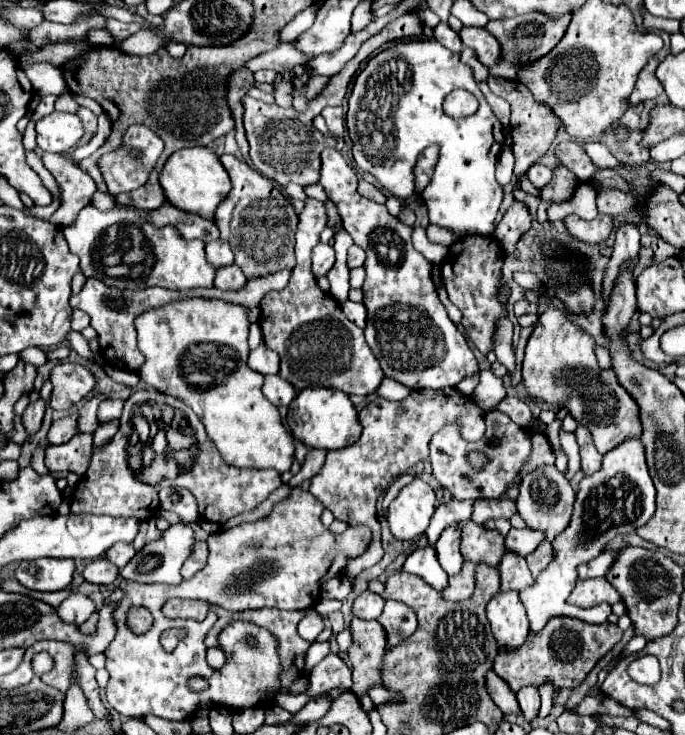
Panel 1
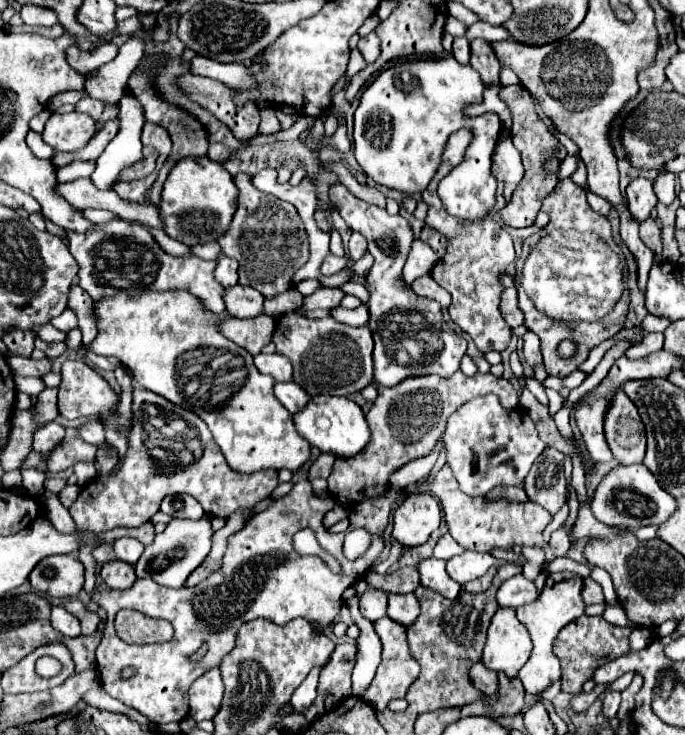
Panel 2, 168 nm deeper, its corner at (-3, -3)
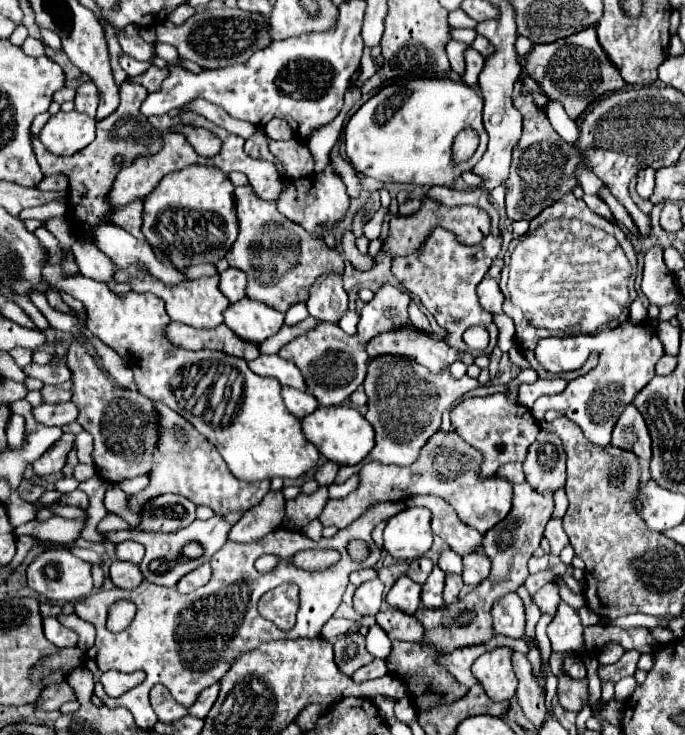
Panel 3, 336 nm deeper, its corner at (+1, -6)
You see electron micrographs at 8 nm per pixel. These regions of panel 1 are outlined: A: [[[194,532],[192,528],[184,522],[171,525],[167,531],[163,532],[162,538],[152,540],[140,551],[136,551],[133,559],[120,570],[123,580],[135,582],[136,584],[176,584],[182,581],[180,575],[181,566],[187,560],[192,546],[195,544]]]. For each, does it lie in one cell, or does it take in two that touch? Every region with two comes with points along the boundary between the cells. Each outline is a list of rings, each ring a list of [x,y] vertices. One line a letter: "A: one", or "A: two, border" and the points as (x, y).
A: one

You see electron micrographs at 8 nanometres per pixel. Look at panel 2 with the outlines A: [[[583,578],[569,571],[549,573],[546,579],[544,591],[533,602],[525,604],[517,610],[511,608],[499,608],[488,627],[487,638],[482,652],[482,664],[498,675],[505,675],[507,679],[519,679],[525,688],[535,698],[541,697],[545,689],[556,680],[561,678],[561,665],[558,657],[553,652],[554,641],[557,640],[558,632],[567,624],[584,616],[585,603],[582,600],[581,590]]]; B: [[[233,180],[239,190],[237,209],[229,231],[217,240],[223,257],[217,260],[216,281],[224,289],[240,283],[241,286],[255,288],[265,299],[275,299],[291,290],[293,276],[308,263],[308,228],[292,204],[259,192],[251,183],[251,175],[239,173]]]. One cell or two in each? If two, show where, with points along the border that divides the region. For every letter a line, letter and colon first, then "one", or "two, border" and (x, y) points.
A: two, border (516, 610), (515, 616), (525, 625), (532, 642), (529, 657), (521, 666), (517, 678)
B: two, border (223, 255), (227, 255), (238, 262), (237, 273), (239, 282)

